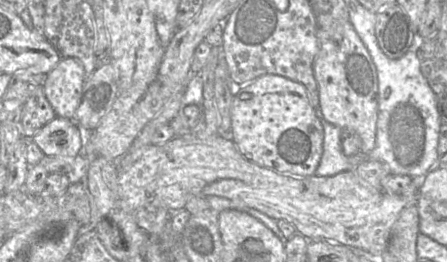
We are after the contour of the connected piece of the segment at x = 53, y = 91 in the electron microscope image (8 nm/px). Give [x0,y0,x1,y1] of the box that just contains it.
[43,58,84,119]

